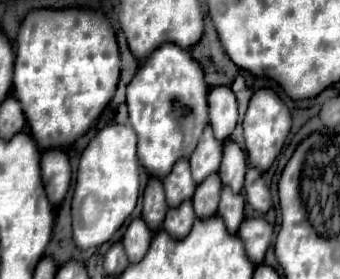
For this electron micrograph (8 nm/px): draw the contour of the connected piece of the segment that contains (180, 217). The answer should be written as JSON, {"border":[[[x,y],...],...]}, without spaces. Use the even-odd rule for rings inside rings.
{"border":[[[182,201],[182,205],[168,209],[166,213],[166,221],[164,221],[164,231],[170,233],[170,237],[174,239],[182,239],[190,233],[192,223],[196,221],[194,209],[192,209],[192,201]]]}

